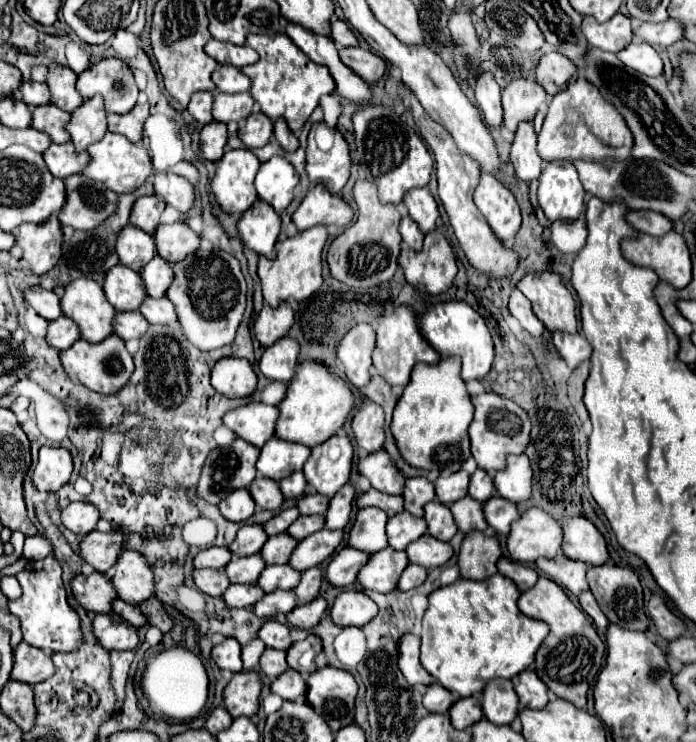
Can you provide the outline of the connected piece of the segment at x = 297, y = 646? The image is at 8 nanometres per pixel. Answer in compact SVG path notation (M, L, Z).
M308 635L304 641L294 643L286 653L288 653L288 665L296 671L300 671L304 677L312 675L316 671L316 663L314 657L316 653L322 651L322 643L320 637L316 635Z

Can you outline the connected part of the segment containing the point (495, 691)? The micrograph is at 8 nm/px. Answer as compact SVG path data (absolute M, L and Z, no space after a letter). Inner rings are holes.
M494 679L484 689L482 709L488 721L494 725L510 725L518 715L518 695L512 681Z

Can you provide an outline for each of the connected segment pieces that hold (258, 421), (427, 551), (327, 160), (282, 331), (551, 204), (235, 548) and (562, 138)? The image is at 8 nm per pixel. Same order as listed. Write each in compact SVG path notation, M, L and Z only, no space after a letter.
M250 403L228 411L228 415L224 415L224 425L230 427L240 439L262 447L268 439L274 437L278 415L278 407L266 403Z
M426 533L414 543L410 543L406 553L410 557L410 563L420 563L422 567L432 569L432 567L442 567L446 561L450 561L450 557L454 555L454 549L450 543L444 543L432 537L430 533Z
M308 135L306 147L306 173L310 181L330 187L332 195L338 195L350 175L350 149L342 135L336 135L334 147L330 151L320 151L316 147L314 135Z
M264 303L254 323L254 335L264 347L270 347L288 333L292 323L294 323L294 309L288 303L282 303L276 309Z
M548 163L540 175L538 203L548 221L576 221L584 213L584 187L572 163Z
M244 525L238 531L234 543L230 545L230 551L234 555L240 555L240 557L254 555L254 553L258 553L264 547L266 541L268 541L268 535L266 535L262 525Z
M576 79L560 95L556 95L548 107L542 131L538 133L538 153L544 161L566 159L566 161L596 161L606 159L624 161L632 151L632 133L612 103L608 103L592 83Z

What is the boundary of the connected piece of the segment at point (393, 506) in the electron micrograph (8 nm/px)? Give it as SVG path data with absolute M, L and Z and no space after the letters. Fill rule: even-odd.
M370 489L366 493L362 493L358 497L358 507L380 507L388 513L388 517L404 511L404 499L402 497L396 497L396 495L388 495L388 493L382 493L382 491L376 491L376 489Z

